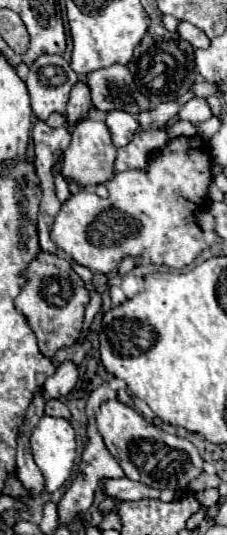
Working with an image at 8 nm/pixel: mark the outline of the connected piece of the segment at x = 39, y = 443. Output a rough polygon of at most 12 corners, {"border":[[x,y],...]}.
{"border":[[43,416],[31,454],[55,492],[73,472],[71,424]]}

